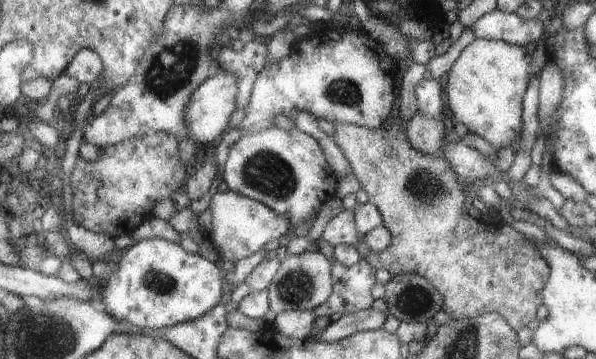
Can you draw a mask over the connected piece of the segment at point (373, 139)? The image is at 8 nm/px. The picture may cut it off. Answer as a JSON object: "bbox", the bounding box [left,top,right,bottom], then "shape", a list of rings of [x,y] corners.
{"bbox":[331,117,549,333],"shape":[[[398,117],[395,118],[394,123],[391,125],[388,124],[386,127],[379,126],[379,128],[373,128],[373,130],[371,130],[371,128],[350,124],[332,124],[332,127],[334,128],[333,134],[331,134],[333,142],[341,148],[343,156],[345,156],[347,162],[349,162],[349,168],[351,168],[352,175],[355,177],[355,180],[359,182],[360,188],[365,190],[367,200],[371,202],[371,204],[374,204],[375,208],[379,211],[381,225],[385,226],[391,235],[389,244],[381,250],[381,252],[370,251],[367,256],[365,256],[365,262],[367,262],[369,266],[382,268],[383,271],[390,275],[413,273],[423,277],[425,280],[429,281],[429,284],[431,284],[439,294],[441,294],[441,298],[443,298],[443,310],[451,313],[453,315],[453,320],[494,312],[495,314],[499,314],[499,316],[507,322],[509,328],[516,333],[521,328],[533,326],[535,323],[535,310],[541,305],[539,291],[544,287],[546,278],[549,274],[549,265],[547,264],[547,261],[539,254],[539,252],[537,252],[537,250],[535,250],[535,248],[533,248],[533,242],[509,226],[507,220],[493,224],[493,222],[486,222],[481,218],[474,219],[469,216],[463,204],[466,196],[464,195],[463,188],[461,188],[461,181],[453,172],[449,163],[446,160],[443,160],[439,155],[425,156],[425,154],[415,152],[415,148],[411,148],[411,146],[407,144],[407,140],[405,140],[405,130],[401,132],[399,126],[397,126],[397,122],[399,122]]]}

